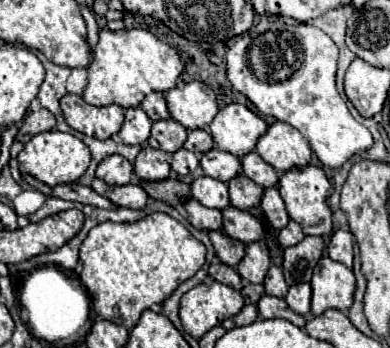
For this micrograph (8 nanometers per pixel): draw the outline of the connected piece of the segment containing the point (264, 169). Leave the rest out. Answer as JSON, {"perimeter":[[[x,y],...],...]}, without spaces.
{"perimeter":[[[250,151],[250,153],[242,155],[240,157],[240,163],[242,163],[244,175],[248,175],[260,187],[266,189],[266,187],[276,187],[278,185],[278,173],[258,153]]]}

